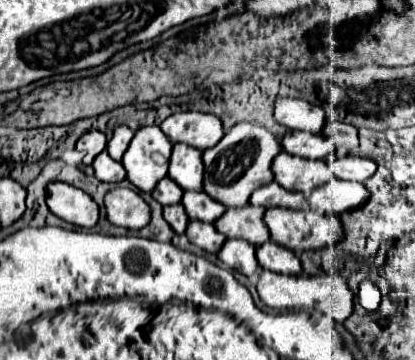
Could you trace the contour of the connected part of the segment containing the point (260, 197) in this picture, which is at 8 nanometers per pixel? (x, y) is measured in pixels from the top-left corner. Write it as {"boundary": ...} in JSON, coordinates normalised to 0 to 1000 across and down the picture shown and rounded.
{"boundary":[[[651,506],[631,522],[622,522],[607,544],[602,544],[602,567],[612,572],[636,572],[636,578],[655,578],[655,572],[675,572],[675,578],[704,578],[704,583],[728,583],[728,572],[713,567],[737,567],[737,550],[718,533],[699,533],[680,517],[670,517],[665,506]]]}

